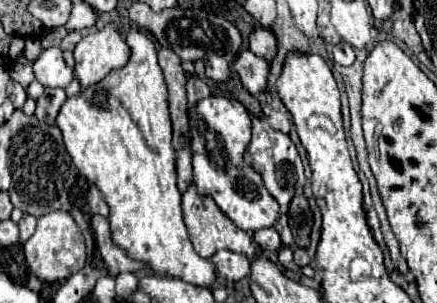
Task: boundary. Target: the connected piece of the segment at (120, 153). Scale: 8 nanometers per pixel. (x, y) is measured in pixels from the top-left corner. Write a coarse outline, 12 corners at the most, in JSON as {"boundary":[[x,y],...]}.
{"boundary":[[139,30],[55,124],[113,242],[209,286],[175,184],[167,84]]}

